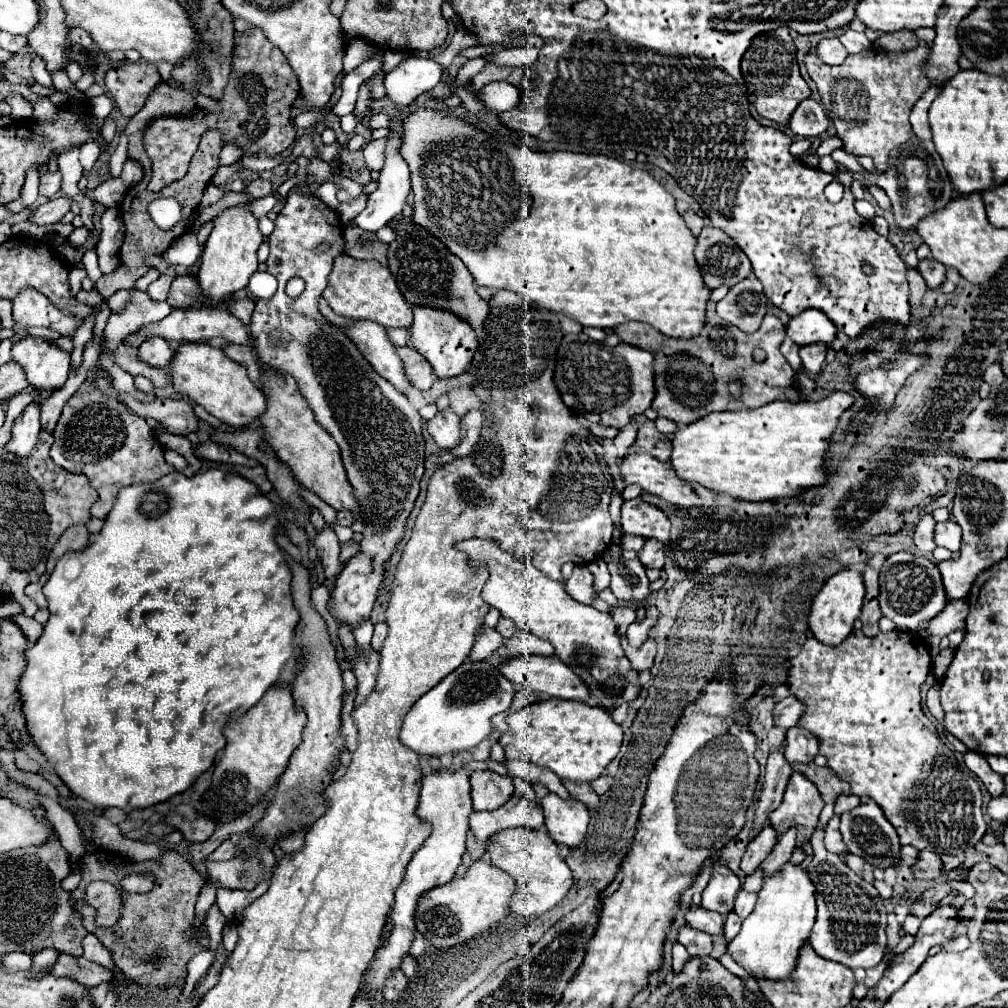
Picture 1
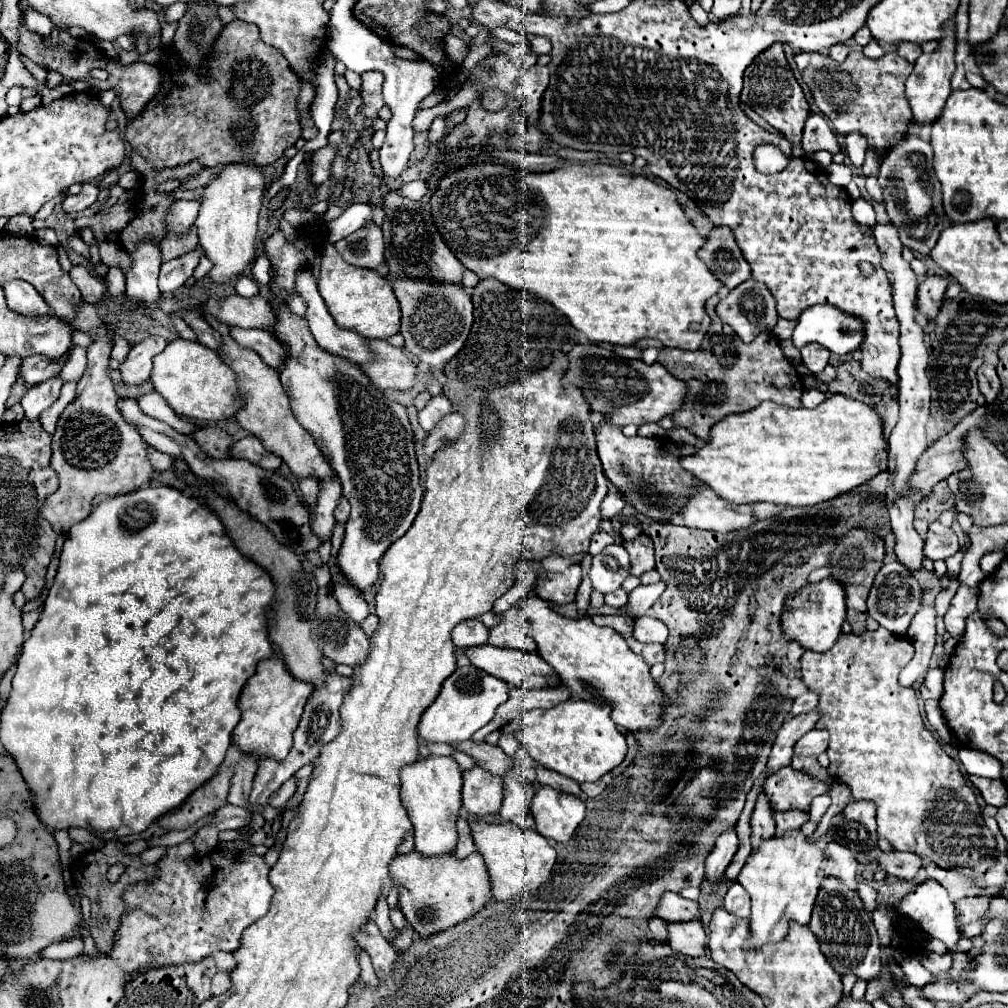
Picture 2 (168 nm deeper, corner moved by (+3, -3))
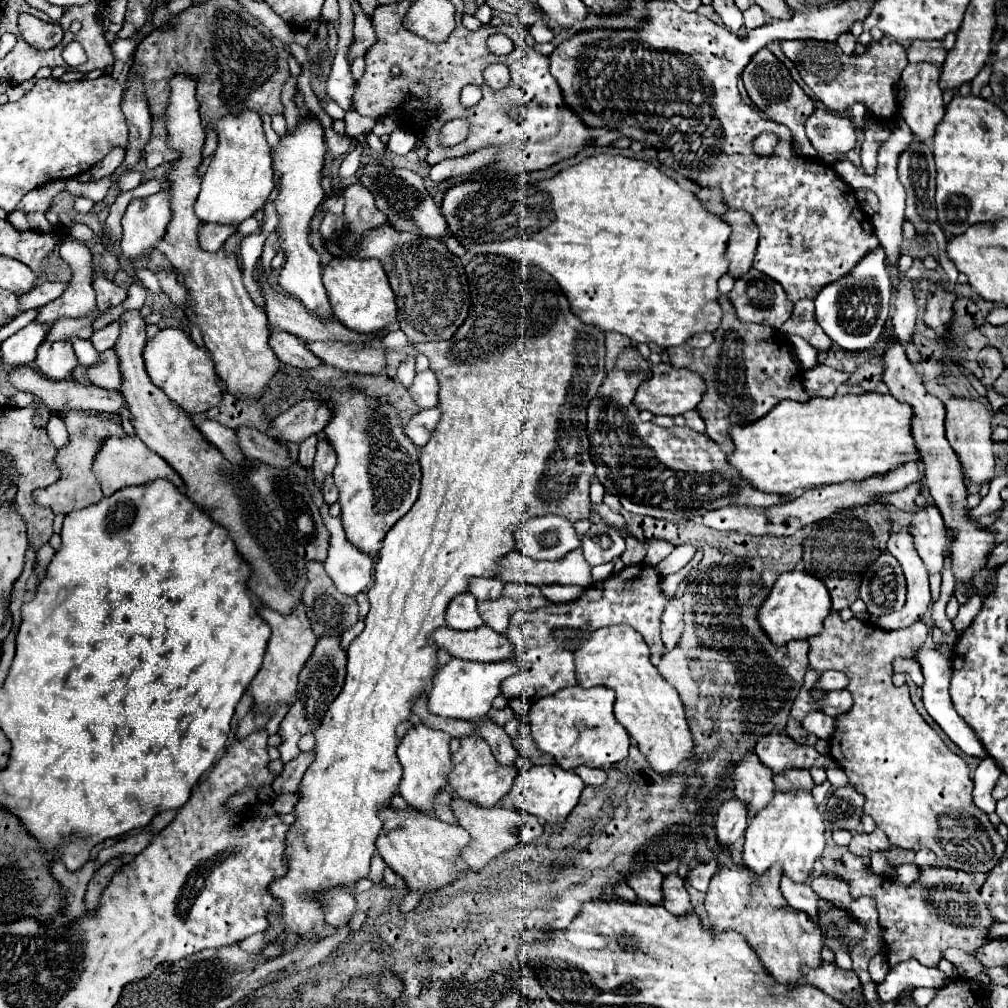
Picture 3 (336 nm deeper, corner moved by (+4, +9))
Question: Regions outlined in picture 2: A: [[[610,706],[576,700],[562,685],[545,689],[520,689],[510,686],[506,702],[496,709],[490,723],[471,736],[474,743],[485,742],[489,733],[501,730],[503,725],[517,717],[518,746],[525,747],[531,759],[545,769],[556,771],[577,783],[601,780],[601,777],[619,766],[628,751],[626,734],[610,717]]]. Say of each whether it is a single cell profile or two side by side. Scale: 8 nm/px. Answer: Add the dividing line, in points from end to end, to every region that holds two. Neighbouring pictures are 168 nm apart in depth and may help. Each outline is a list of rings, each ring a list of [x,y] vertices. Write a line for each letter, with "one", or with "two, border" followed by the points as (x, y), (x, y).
A: two, border (571, 697), (549, 708), (533, 708), (516, 716)

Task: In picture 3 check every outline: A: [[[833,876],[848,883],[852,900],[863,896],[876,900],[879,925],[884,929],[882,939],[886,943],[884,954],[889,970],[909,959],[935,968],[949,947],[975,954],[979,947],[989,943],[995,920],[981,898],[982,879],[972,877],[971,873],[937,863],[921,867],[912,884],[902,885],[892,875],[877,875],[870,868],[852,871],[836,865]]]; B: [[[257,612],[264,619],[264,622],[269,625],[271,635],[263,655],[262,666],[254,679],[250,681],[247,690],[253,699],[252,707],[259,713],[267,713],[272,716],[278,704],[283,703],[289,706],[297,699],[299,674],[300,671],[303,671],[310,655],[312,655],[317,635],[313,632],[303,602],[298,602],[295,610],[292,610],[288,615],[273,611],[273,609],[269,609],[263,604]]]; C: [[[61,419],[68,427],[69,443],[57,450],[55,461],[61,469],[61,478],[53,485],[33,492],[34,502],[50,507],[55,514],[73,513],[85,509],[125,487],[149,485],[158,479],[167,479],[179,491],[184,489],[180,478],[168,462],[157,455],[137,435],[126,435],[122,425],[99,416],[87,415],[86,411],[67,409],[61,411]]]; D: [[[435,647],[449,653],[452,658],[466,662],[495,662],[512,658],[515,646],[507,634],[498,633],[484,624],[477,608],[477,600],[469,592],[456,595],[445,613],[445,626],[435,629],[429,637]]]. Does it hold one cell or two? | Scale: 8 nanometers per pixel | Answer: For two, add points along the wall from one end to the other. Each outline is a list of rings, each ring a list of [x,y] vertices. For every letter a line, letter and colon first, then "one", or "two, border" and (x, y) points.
A: one
B: one
C: two, border (125, 434), (109, 435), (93, 458), (92, 472), (99, 483), (103, 495)
D: two, border (485, 624), (471, 629), (457, 629), (445, 626)

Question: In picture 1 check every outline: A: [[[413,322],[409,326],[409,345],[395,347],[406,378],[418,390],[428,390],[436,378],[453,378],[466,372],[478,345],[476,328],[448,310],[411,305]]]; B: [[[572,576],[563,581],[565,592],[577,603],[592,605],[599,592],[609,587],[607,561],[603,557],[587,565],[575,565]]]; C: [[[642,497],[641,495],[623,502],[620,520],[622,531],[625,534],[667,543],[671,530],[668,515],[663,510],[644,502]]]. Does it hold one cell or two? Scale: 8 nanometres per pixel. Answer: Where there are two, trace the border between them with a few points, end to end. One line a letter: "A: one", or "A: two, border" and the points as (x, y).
A: two, border (409, 344), (429, 363), (437, 377)
B: two, border (587, 565), (592, 580), (596, 595)
C: one

